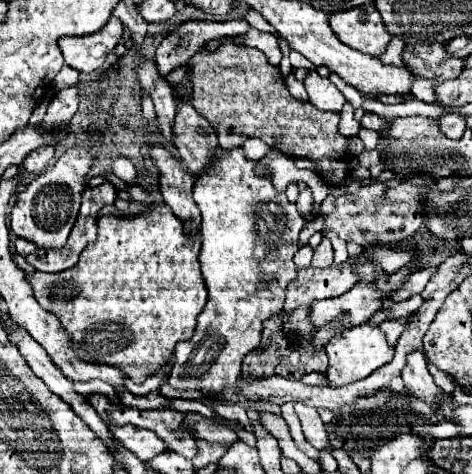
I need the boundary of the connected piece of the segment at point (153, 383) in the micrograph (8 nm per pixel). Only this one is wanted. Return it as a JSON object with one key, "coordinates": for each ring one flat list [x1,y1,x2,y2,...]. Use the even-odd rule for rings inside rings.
{"coordinates":[[163,365,157,372,149,378,147,378,144,383,139,386,132,386,132,380,130,378,125,378,125,388,135,395,146,395,152,391,158,390,159,386,162,384,162,379,171,370,169,365]]}

